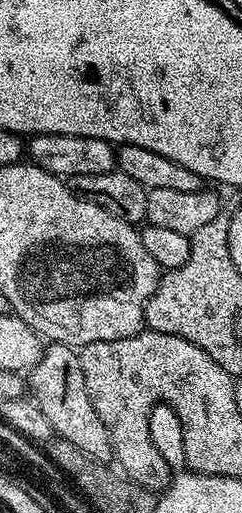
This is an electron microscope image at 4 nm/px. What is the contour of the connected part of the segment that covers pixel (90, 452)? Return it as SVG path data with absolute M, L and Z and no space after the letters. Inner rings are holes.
M50 343L44 349L41 361L28 373L27 384L31 392L33 388L32 399L36 401L38 412L51 422L60 439L71 442L71 446L79 446L79 450L93 460L105 462L113 456L113 443L107 434L107 426L103 426L99 414L95 414L95 406L91 406L87 394L87 382L83 382L78 349L70 348L68 344Z

